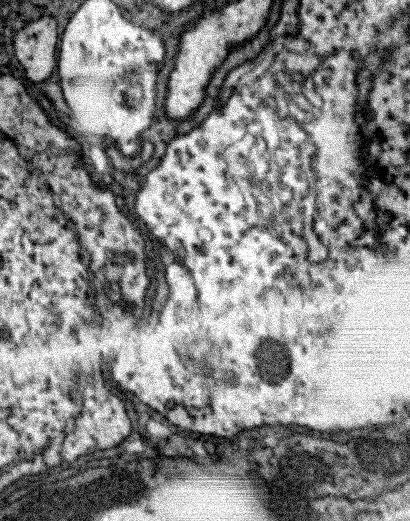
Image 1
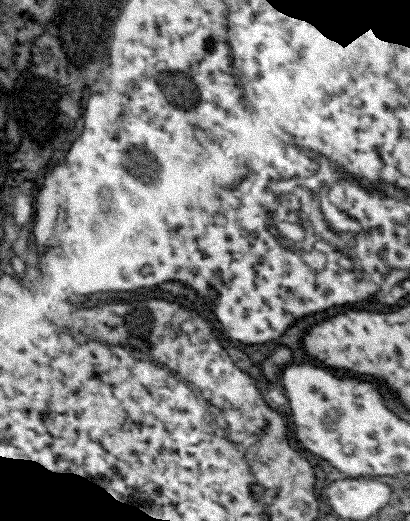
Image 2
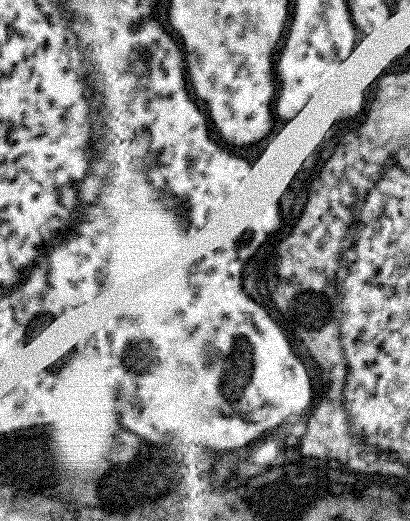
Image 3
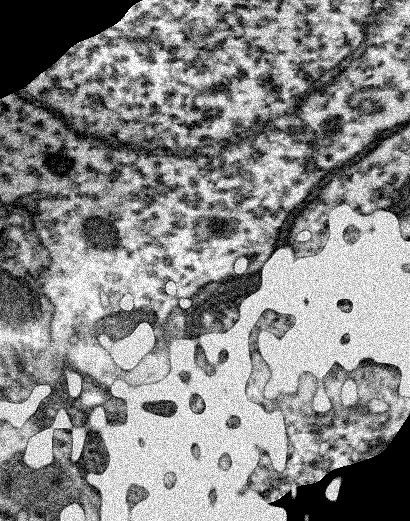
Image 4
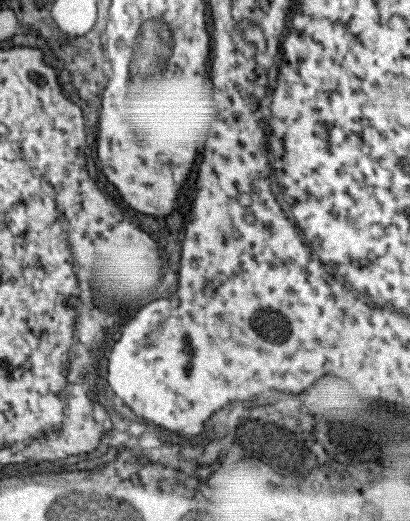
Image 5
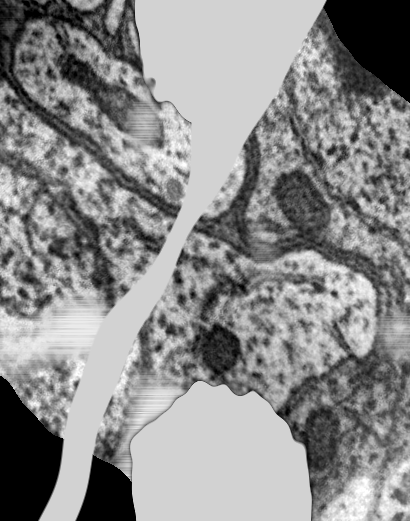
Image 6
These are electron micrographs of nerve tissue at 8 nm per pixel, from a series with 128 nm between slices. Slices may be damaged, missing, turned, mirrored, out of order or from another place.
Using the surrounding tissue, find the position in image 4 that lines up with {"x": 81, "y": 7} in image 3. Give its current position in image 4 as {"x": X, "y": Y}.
{"x": 349, "y": 36}

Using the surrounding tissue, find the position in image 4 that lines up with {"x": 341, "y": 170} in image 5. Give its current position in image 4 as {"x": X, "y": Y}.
{"x": 206, "y": 96}

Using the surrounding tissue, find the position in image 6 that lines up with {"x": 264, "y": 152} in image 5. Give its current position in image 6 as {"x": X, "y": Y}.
{"x": 65, "y": 220}

